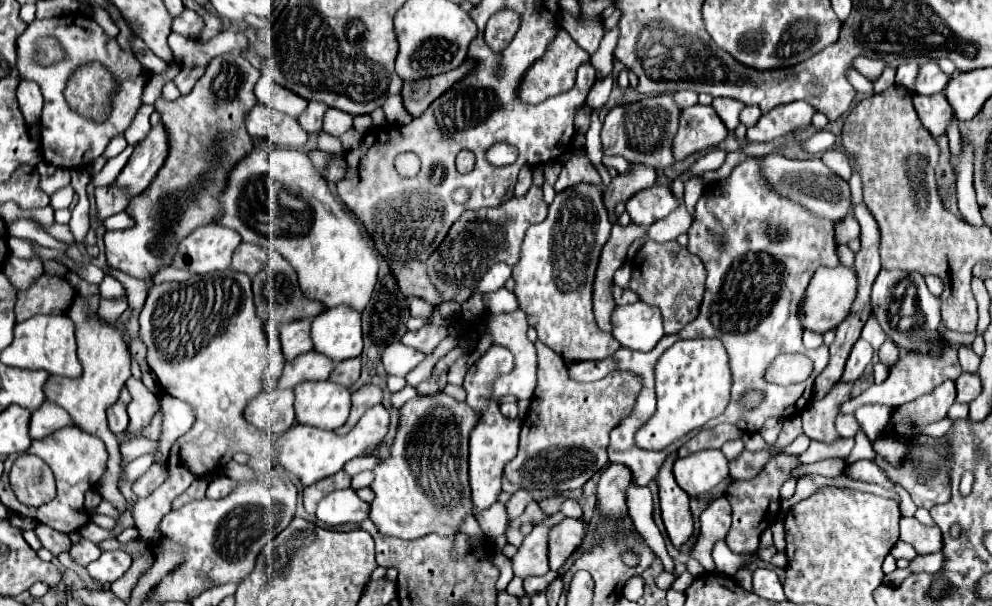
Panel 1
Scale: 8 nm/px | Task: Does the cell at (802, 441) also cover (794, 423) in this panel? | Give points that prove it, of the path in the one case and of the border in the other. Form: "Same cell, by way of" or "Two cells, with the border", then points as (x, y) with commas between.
Two cells, with the border (779, 452), (784, 447), (787, 447), (789, 444), (792, 444), (801, 434), (804, 434)

